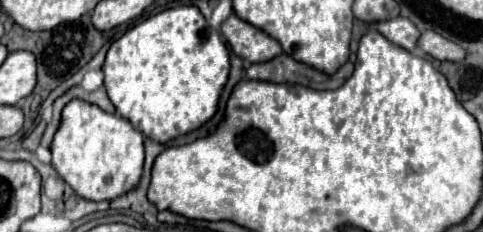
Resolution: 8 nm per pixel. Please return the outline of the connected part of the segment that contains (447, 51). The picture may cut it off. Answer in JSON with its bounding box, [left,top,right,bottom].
[418,31,466,61]

